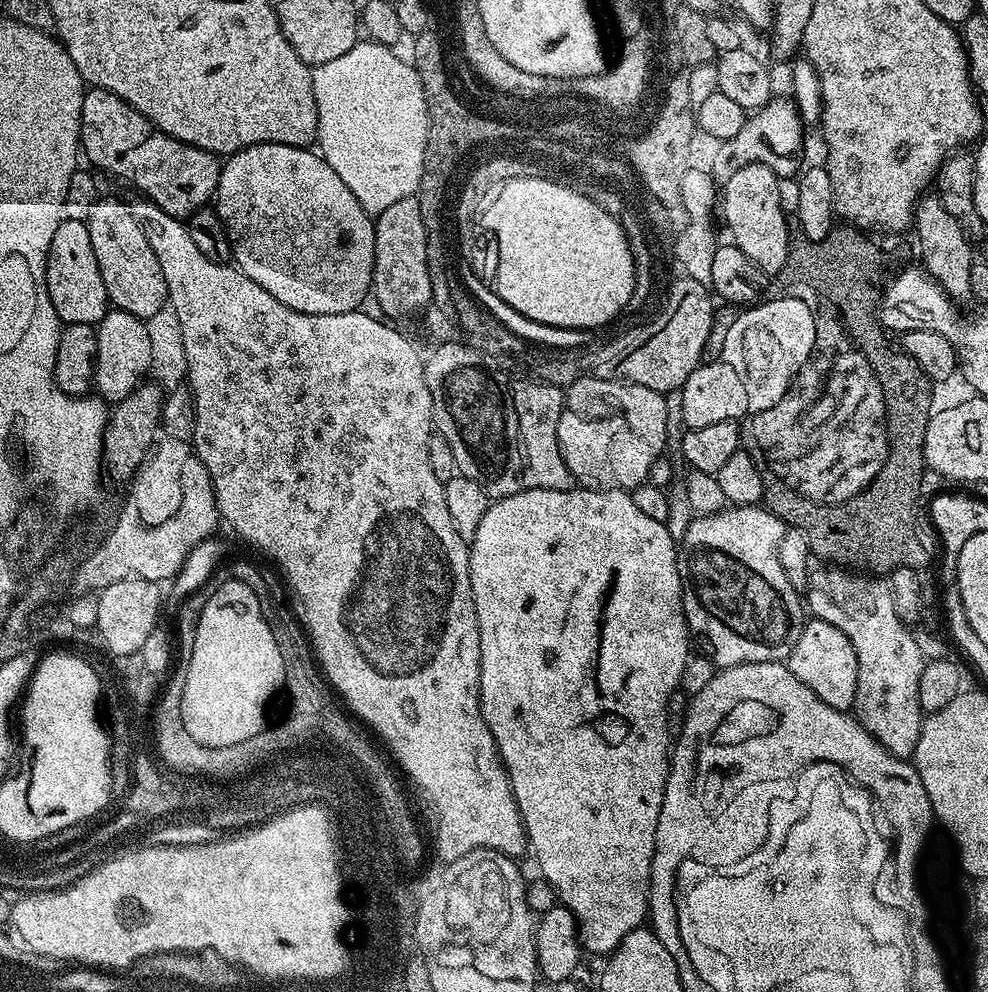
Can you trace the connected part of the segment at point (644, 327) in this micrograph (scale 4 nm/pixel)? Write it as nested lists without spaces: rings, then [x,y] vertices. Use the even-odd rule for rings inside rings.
[[[681,275],[668,292],[664,320],[652,320],[624,332],[593,358],[594,375],[600,380],[618,380],[646,386],[661,394],[675,393],[701,364],[700,355],[711,332],[713,293],[708,284]]]

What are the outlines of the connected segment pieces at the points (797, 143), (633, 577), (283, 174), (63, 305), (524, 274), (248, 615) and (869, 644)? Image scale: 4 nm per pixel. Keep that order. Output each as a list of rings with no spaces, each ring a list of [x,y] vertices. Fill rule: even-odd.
[[[773,97],[745,119],[738,134],[717,143],[717,149],[712,154],[710,166],[708,165],[709,175],[717,185],[723,186],[730,180],[731,175],[742,170],[743,166],[762,164],[779,179],[784,180],[792,174],[794,176],[800,168],[798,164],[804,144],[804,131],[806,128],[795,103],[787,97]]]
[[[583,486],[566,490],[526,490],[489,503],[478,525],[478,534],[474,534],[470,542],[468,573],[480,631],[480,709],[492,731],[496,751],[504,761],[524,823],[524,835],[528,837],[528,848],[536,855],[539,875],[556,892],[557,901],[574,914],[583,951],[596,956],[603,952],[611,954],[626,934],[645,923],[648,914],[648,879],[670,763],[667,703],[672,692],[680,687],[682,670],[690,655],[677,541],[668,533],[667,523],[642,514],[627,491],[598,492]]]
[[[255,144],[249,148],[243,148],[240,152],[235,152],[233,156],[223,161],[214,197],[214,207],[216,213],[220,215],[220,221],[224,223],[224,228],[228,231],[230,256],[235,267],[246,273],[254,282],[258,282],[258,286],[262,286],[266,294],[274,294],[278,302],[306,314],[342,314],[357,311],[363,305],[360,303],[363,302],[364,295],[366,297],[369,295],[372,287],[376,226],[373,217],[361,206],[358,198],[350,194],[350,186],[346,186],[346,182],[342,182],[342,178],[334,174],[333,168],[324,161],[319,151],[311,147],[295,148],[285,144]]]
[[[65,218],[58,230],[54,230],[54,238],[50,238],[48,251],[46,290],[50,294],[50,302],[58,314],[61,325],[96,326],[110,311],[106,282],[102,282],[102,270],[98,270],[98,258],[94,258],[94,245],[90,242],[90,230],[85,221]]]
[[[543,176],[514,178],[514,182],[508,184],[508,189],[503,191],[503,195],[500,195],[499,199],[495,199],[491,204],[488,211],[488,227],[491,235],[496,235],[496,283],[494,283],[494,289],[509,306],[520,311],[526,318],[558,328],[596,330],[599,324],[610,323],[620,311],[624,312],[627,309],[627,303],[635,286],[635,263],[632,260],[627,234],[617,217],[609,214],[591,195],[577,192],[576,189],[570,188],[566,184],[549,180]]]
[[[231,578],[225,581],[225,584],[212,588],[212,597],[198,618],[200,636],[194,646],[192,673],[186,677],[185,689],[182,690],[182,722],[186,730],[190,730],[190,738],[194,738],[194,742],[210,748],[232,747],[269,727],[268,703],[286,684],[284,653],[262,614],[261,597],[256,596],[252,584]]]
[[[843,566],[820,567],[822,568],[813,567],[809,571],[806,608],[815,619],[830,622],[830,626],[838,626],[838,630],[842,630],[842,634],[850,638],[854,654],[858,654],[858,690],[854,715],[883,748],[890,750],[890,754],[901,758],[915,757],[918,734],[922,730],[925,717],[919,702],[919,682],[926,659],[912,637],[912,632],[900,621],[894,610],[892,585],[876,574],[861,574]]]

